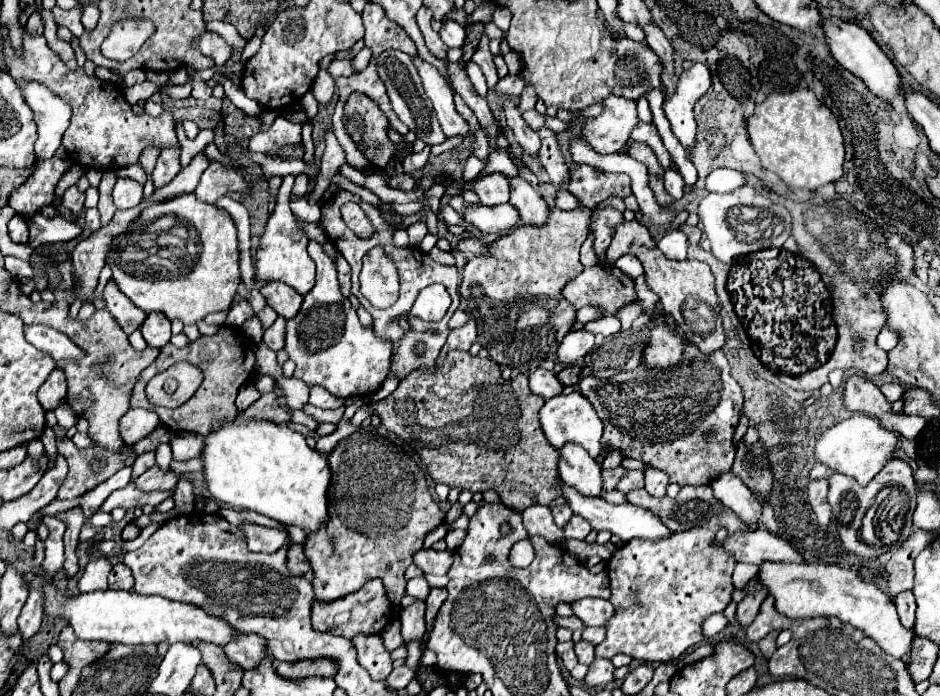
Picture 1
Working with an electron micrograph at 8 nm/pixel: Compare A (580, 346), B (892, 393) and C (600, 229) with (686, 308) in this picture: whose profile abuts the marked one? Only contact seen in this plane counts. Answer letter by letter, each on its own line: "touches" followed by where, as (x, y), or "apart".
A: apart
B: apart
C: touches (611, 240)

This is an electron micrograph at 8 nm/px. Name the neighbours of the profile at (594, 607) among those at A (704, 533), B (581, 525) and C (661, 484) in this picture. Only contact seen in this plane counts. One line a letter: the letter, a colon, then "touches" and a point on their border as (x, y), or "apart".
A: touches (614, 611)
B: apart
C: apart

